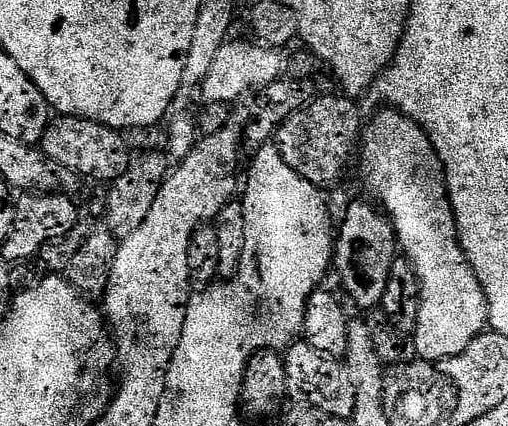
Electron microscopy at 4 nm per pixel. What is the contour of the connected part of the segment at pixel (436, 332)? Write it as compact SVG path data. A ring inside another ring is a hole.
M391 107L379 117L375 130L370 130L369 140L362 150L363 173L375 193L381 192L389 205L388 212L395 220L398 244L402 252L413 259L415 274L419 278L422 301L419 317L413 325L415 331L415 349L420 358L431 363L440 363L446 357L458 358L469 347L469 343L478 333L484 332L489 325L487 312L487 296L471 269L463 249L459 246L459 238L455 232L455 214L451 211L451 202L447 199L447 187L441 176L441 162L426 130L403 113Z

